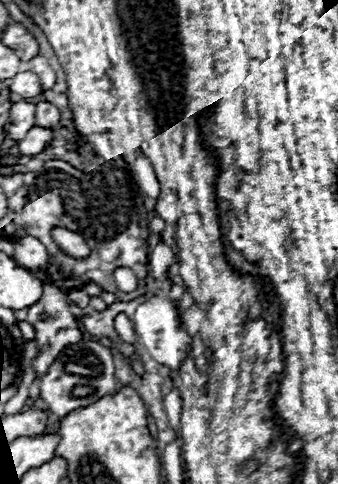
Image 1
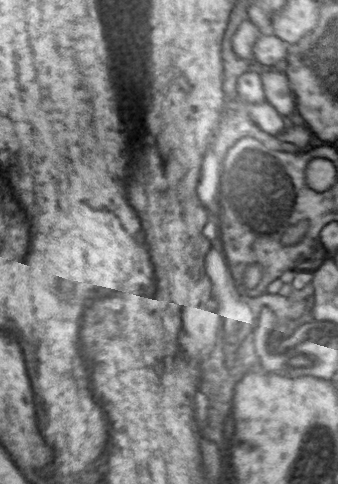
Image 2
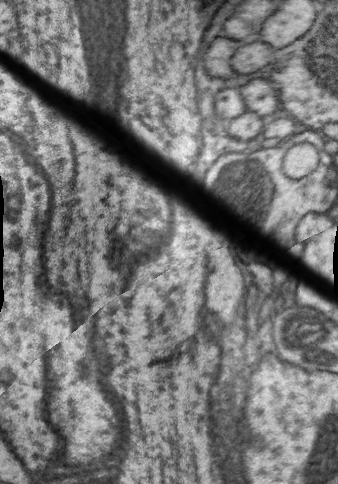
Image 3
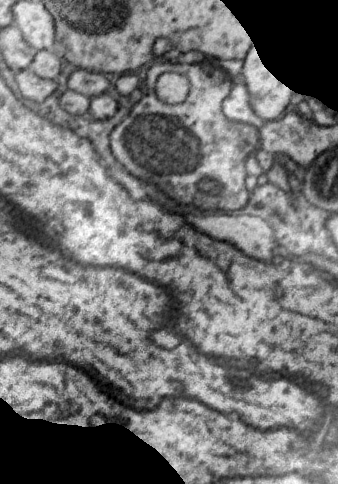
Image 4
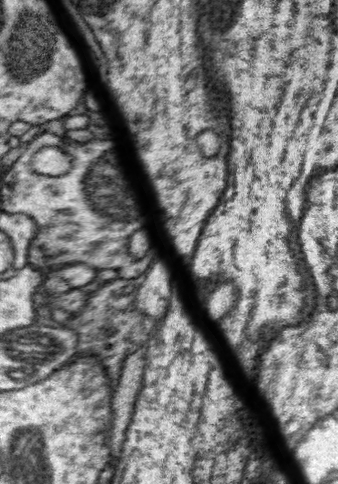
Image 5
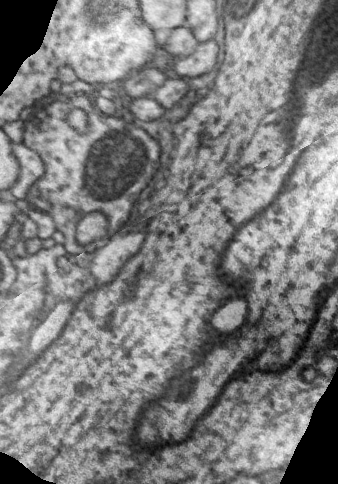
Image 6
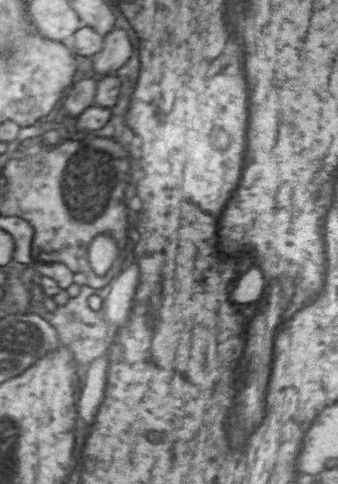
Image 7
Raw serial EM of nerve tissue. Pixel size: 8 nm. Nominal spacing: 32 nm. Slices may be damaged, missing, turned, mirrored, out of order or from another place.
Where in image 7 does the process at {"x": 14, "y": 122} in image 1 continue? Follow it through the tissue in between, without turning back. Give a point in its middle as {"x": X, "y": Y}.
{"x": 82, "y": 96}

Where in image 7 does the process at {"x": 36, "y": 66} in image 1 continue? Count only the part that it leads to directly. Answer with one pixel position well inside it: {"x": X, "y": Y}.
{"x": 117, "y": 52}

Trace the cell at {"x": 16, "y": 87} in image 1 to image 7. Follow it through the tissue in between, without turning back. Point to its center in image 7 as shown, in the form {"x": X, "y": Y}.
{"x": 87, "y": 43}

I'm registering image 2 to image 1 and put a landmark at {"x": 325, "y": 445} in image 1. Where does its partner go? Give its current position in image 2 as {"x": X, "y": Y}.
{"x": 81, "y": 481}

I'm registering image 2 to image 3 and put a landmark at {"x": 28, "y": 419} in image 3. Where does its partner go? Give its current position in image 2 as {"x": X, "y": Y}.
{"x": 26, "y": 434}

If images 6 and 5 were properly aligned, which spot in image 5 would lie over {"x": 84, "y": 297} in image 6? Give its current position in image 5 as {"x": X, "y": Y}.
{"x": 149, "y": 334}

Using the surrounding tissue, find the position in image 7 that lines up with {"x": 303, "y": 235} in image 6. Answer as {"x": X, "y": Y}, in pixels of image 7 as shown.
{"x": 281, "y": 193}

